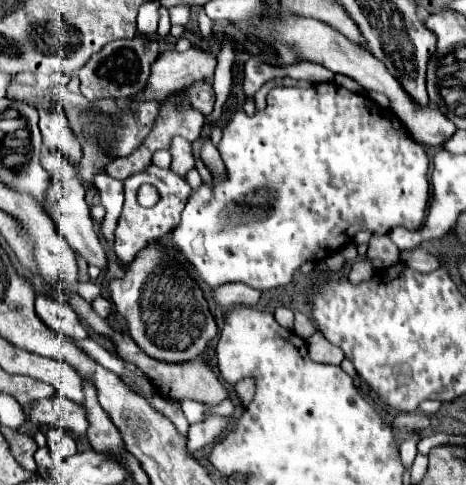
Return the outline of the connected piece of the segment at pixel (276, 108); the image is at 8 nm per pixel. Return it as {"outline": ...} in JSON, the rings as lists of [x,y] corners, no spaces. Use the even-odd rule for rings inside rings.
{"outline":[[[319,83],[311,85],[307,89],[299,87],[275,87],[267,95],[267,107],[261,111],[255,111],[253,115],[247,115],[243,107],[235,107],[231,111],[225,127],[223,127],[223,139],[217,145],[219,155],[225,165],[225,173],[217,175],[213,173],[211,185],[203,183],[201,187],[191,191],[191,197],[187,199],[187,207],[183,209],[181,223],[173,231],[173,245],[189,259],[189,263],[197,269],[197,275],[209,285],[219,287],[225,283],[245,283],[253,289],[265,291],[275,287],[285,287],[293,281],[295,271],[309,259],[321,261],[331,253],[337,253],[345,245],[349,245],[357,231],[371,231],[377,235],[385,235],[397,225],[405,229],[419,229],[425,219],[425,209],[429,203],[429,159],[425,153],[425,147],[413,141],[403,127],[403,123],[391,115],[387,109],[381,109],[373,99],[369,99],[363,93],[351,93],[349,89],[335,85],[335,83]]]}

